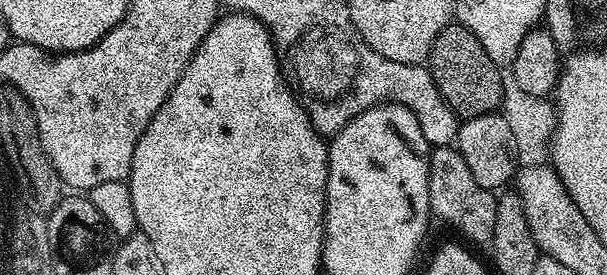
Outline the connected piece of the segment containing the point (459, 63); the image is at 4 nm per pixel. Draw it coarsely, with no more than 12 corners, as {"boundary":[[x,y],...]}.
{"boundary":[[450,22],[427,68],[460,118],[502,106],[504,74]]}

